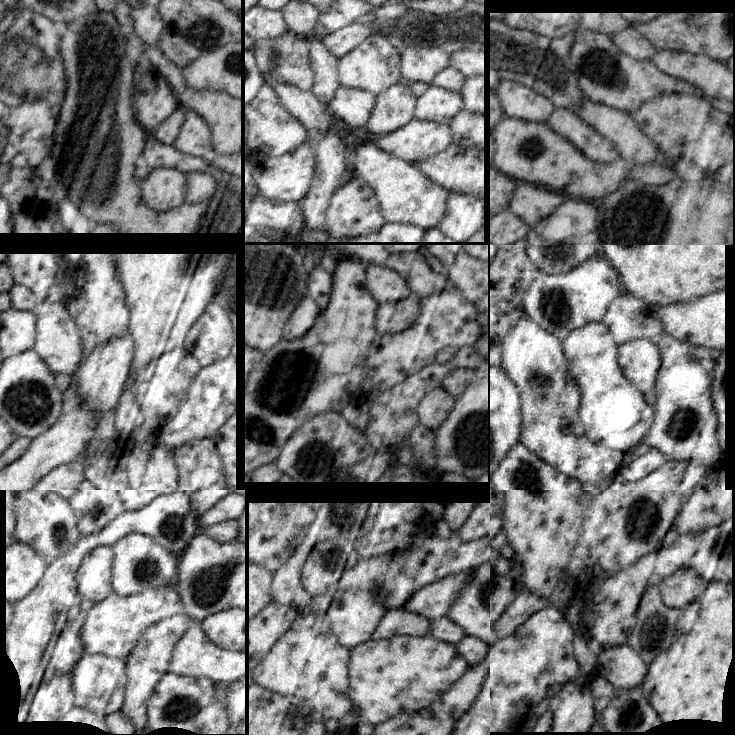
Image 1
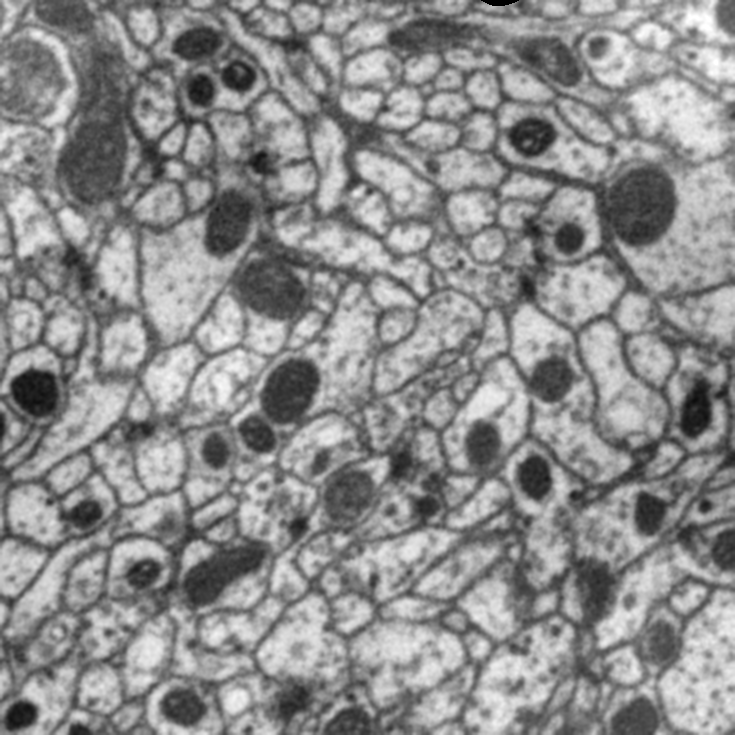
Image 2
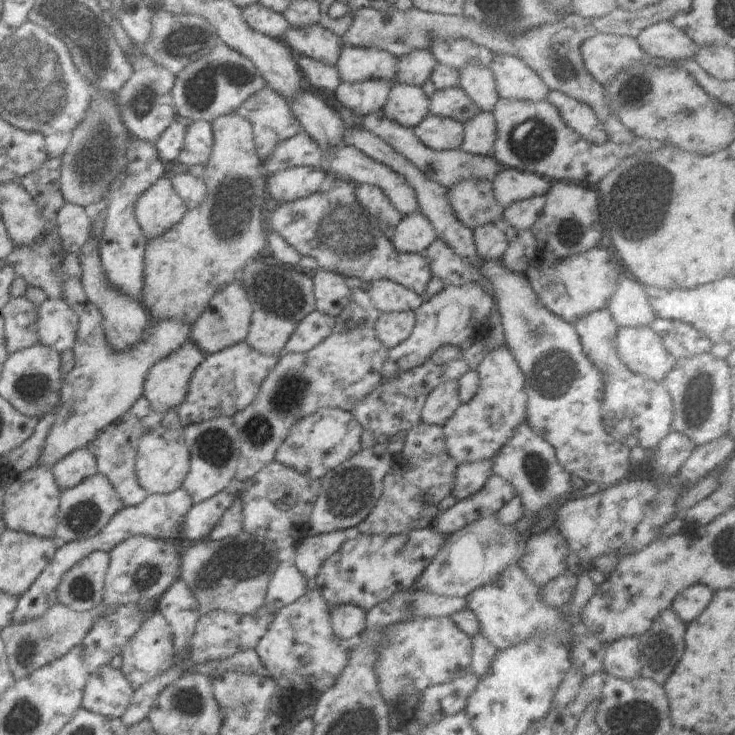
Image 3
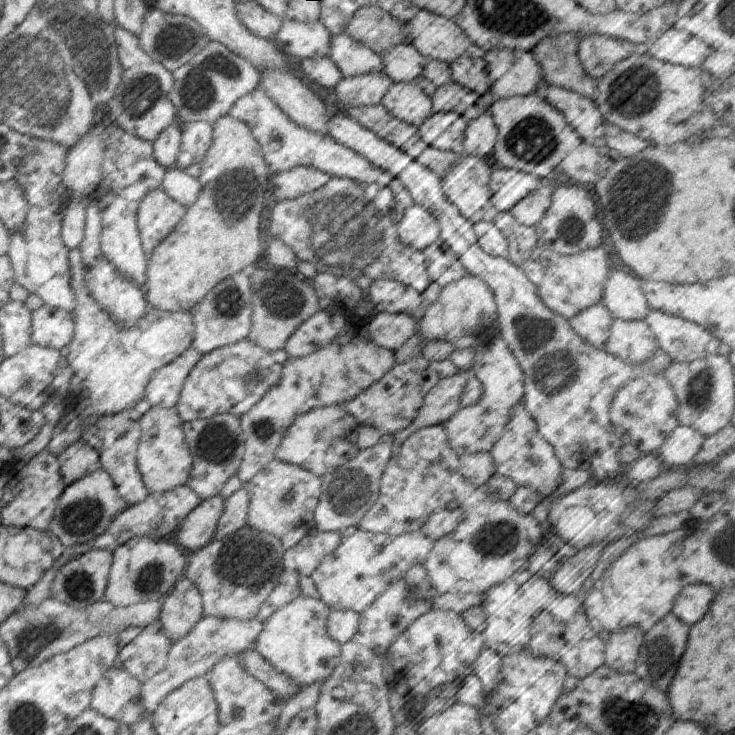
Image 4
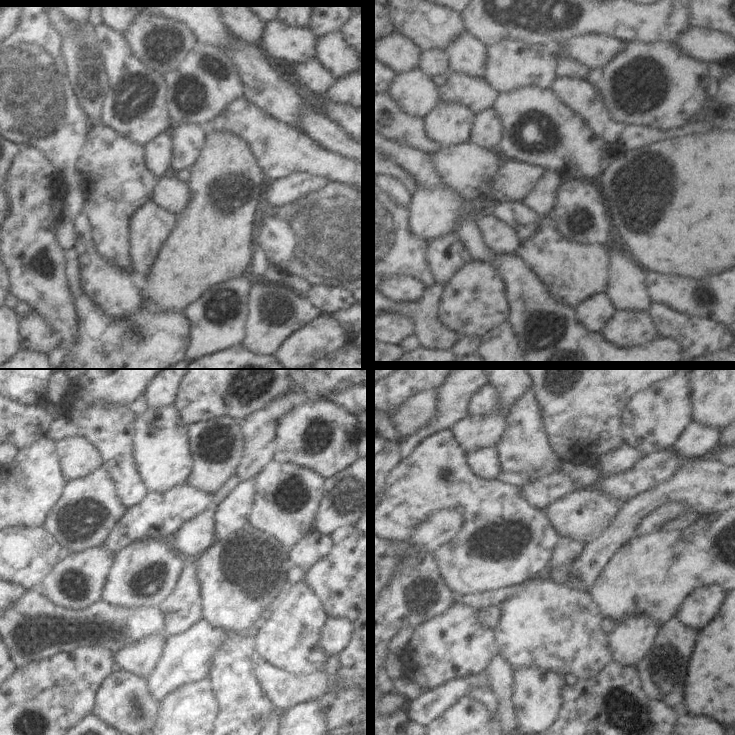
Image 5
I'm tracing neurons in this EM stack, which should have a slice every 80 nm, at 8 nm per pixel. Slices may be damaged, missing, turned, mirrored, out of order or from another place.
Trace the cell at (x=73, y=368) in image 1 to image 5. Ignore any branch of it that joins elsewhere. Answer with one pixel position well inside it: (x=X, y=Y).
(x=34, y=334)

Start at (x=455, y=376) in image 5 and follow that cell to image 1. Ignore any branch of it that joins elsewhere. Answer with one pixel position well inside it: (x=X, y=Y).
(x=434, y=410)

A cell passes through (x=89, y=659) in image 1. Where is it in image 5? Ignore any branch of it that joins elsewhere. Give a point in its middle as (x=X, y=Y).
(x=123, y=701)

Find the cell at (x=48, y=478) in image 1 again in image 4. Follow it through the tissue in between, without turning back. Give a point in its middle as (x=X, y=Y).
(x=77, y=461)

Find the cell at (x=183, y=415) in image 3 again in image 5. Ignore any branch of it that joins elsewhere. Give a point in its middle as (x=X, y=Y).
(x=234, y=382)

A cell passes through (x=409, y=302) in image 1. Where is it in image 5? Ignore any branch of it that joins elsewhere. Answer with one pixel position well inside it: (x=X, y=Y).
(x=390, y=328)

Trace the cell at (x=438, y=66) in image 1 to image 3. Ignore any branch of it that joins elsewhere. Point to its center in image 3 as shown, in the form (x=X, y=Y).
(x=415, y=68)

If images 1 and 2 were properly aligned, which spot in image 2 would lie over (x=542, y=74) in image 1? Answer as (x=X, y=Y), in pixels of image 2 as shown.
(x=545, y=61)

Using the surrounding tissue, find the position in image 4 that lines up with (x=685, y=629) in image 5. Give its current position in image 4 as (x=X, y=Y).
(x=678, y=627)

